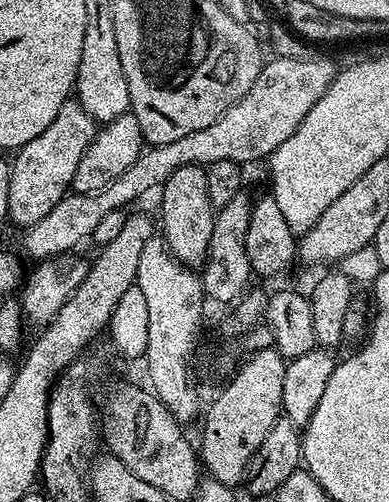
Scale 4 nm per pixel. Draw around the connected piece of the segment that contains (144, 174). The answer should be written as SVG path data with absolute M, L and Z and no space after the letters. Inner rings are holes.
M318 56L309 58L272 57L270 60L264 61L257 80L253 80L253 88L249 88L249 92L245 92L245 96L241 96L241 100L237 100L237 104L233 104L217 120L213 120L213 124L209 124L209 128L201 128L201 132L181 136L181 140L173 140L173 144L161 144L144 149L139 158L133 160L133 164L129 164L129 168L125 168L125 172L121 172L121 176L117 176L117 180L113 180L113 184L101 188L101 192L93 192L92 194L69 192L42 220L37 220L37 224L26 227L22 231L24 252L29 257L35 258L31 260L46 260L74 251L71 250L74 246L81 245L83 241L86 243L90 239L93 228L97 228L97 224L101 221L101 216L109 216L109 212L127 208L130 202L137 201L142 194L149 193L154 186L155 189L162 187L163 182L169 180L169 176L173 176L173 172L177 172L177 168L194 165L206 168L212 166L217 160L233 160L240 164L248 164L247 162L255 162L258 158L270 159L271 153L281 144L285 144L285 140L289 140L289 136L293 136L293 132L297 132L297 128L303 123L305 116L309 116L313 104L317 104L317 100L321 100L321 96L325 96L329 84L333 84L336 73L337 66L334 66L329 59L318 58Z

